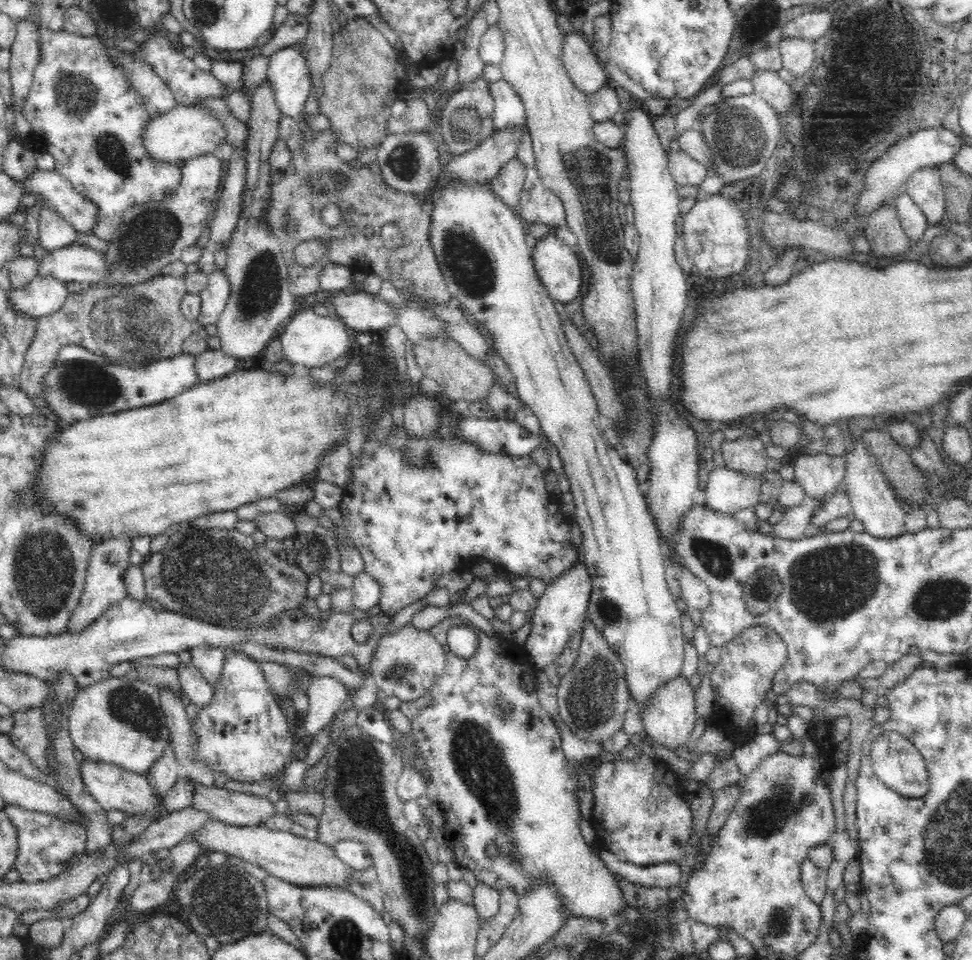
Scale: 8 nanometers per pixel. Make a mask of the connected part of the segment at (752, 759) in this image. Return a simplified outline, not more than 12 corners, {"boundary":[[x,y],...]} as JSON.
{"boundary":[[755,733],[734,750],[741,776],[748,777],[763,758],[778,752],[773,733]]}

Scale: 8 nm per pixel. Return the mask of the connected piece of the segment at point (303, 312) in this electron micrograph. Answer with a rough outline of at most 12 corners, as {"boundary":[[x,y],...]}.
{"boundary":[[295,308],[282,361],[303,370],[346,353],[353,332],[333,313]]}

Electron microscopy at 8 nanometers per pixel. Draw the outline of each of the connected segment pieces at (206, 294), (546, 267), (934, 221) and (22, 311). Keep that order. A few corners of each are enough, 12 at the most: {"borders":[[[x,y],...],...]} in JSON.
{"borders":[[[215,269],[199,292],[194,329],[216,324],[228,300],[228,279]],[[539,240],[534,266],[556,304],[582,292],[578,251]],[[934,167],[912,172],[901,192],[928,225],[947,221]],[[36,275],[4,291],[13,316],[38,320],[56,312],[67,293]]]}

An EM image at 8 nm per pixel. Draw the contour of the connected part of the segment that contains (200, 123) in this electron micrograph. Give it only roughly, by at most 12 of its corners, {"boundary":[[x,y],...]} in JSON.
{"boundary":[[178,102],[140,126],[144,156],[178,166],[214,151],[222,125]]}

